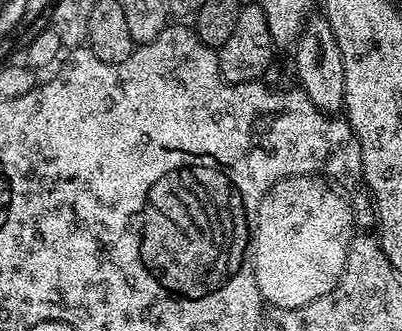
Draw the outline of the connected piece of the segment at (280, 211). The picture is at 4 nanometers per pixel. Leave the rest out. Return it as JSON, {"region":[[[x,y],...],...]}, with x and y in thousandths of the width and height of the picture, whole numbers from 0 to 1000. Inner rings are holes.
{"region":[[[744,529],[692,547],[669,565],[649,595],[647,634],[647,795],[634,798],[637,858],[662,897],[677,891],[726,891],[729,927],[761,927],[808,894],[836,867],[858,813],[861,776],[873,758],[876,725],[866,704],[886,704],[873,680],[861,625],[831,595],[826,577],[811,577],[796,553],[746,547]]]}

